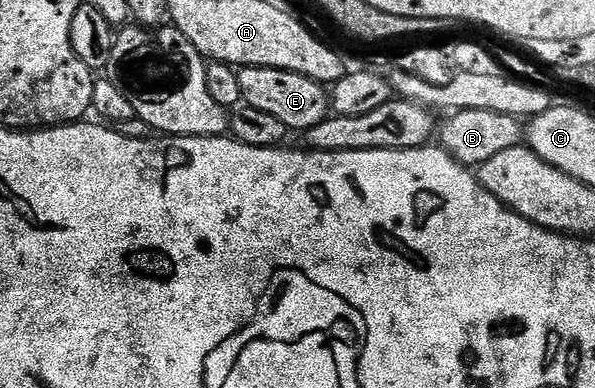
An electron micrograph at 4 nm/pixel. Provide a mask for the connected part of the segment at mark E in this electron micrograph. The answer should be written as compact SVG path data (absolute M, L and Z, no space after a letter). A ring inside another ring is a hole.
M244 67L237 75L242 102L252 111L275 117L281 126L302 133L325 117L325 87L304 75L268 67Z

